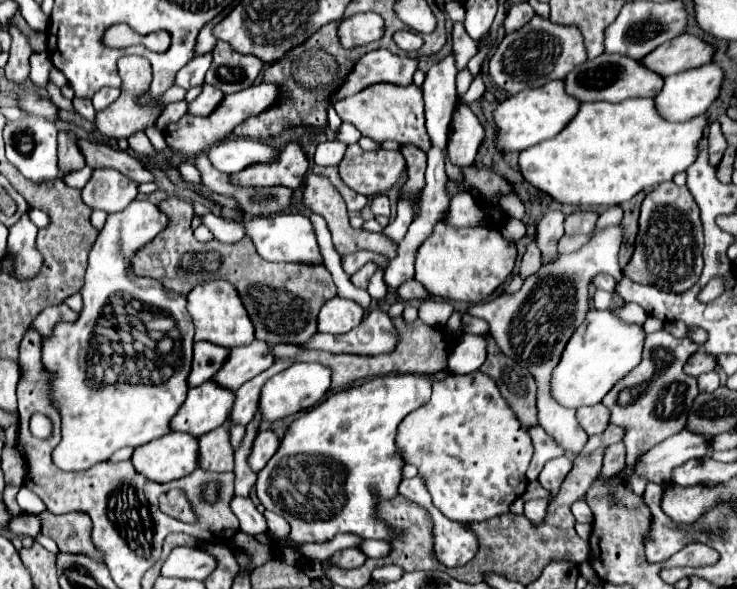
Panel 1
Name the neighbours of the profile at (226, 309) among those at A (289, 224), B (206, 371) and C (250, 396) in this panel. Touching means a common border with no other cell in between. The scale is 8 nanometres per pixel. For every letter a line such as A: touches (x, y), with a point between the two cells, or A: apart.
A: apart
B: touches (213, 343)
C: apart

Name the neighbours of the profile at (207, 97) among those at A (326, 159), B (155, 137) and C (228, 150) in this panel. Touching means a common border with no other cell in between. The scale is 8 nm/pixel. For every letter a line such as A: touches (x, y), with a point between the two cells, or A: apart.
A: apart
B: apart
C: apart

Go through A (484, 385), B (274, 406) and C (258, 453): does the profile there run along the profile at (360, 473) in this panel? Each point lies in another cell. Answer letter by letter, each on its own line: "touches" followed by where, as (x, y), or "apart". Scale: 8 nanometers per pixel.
A: touches (403, 419)
B: touches (315, 404)
C: touches (269, 458)

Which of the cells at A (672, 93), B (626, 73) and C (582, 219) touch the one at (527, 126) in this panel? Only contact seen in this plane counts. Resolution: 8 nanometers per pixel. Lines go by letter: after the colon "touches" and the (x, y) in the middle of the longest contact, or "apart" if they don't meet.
A: apart
B: touches (570, 93)
C: apart

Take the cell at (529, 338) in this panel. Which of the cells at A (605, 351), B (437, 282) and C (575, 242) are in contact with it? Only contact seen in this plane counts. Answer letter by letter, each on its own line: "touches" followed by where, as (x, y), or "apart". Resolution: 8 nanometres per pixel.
A: touches (559, 362)
B: touches (479, 302)
C: touches (576, 249)

